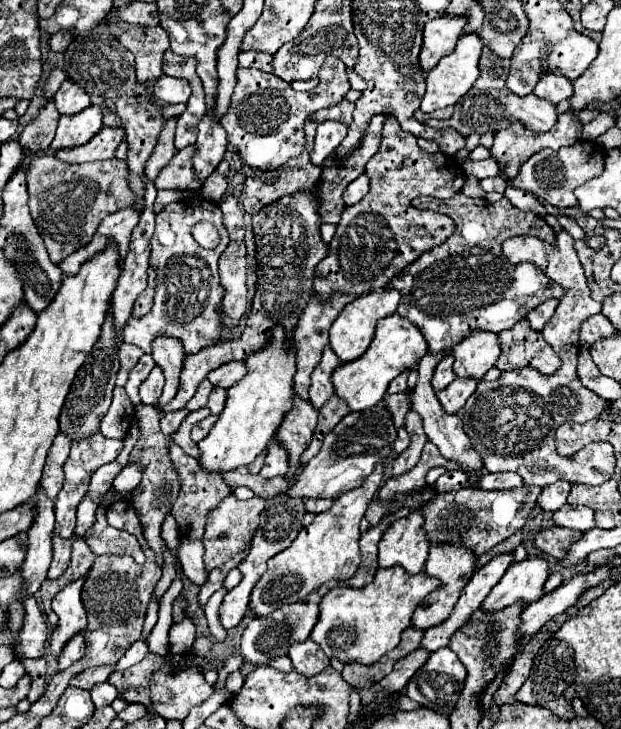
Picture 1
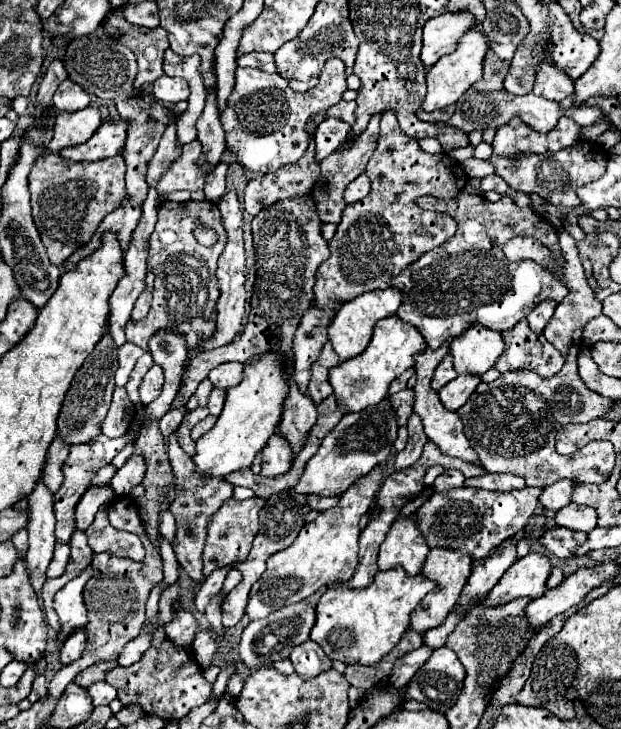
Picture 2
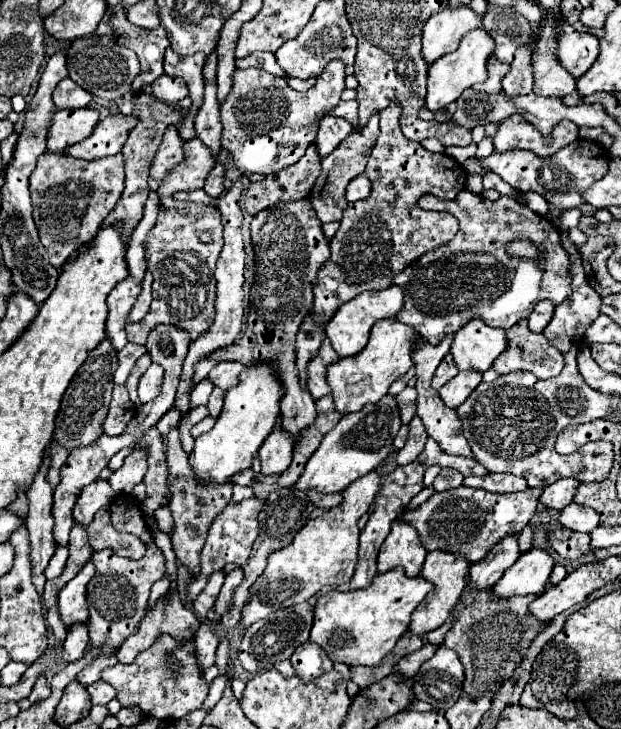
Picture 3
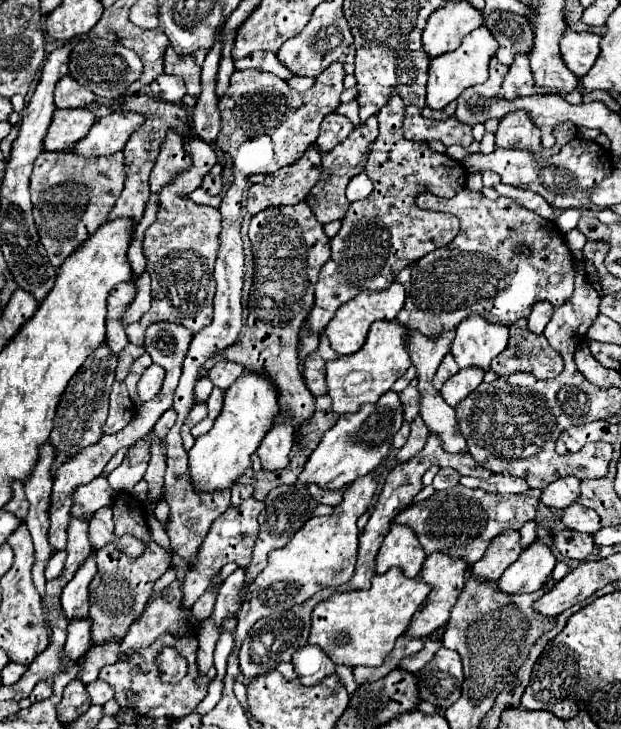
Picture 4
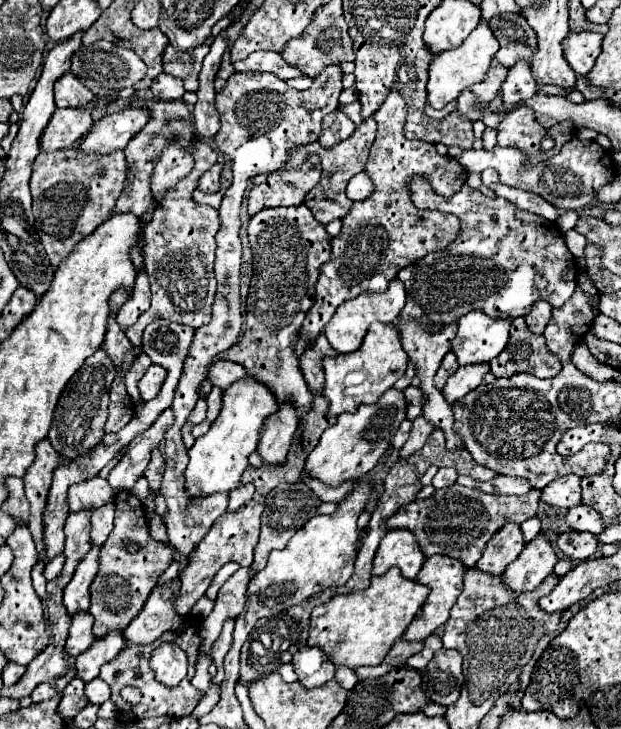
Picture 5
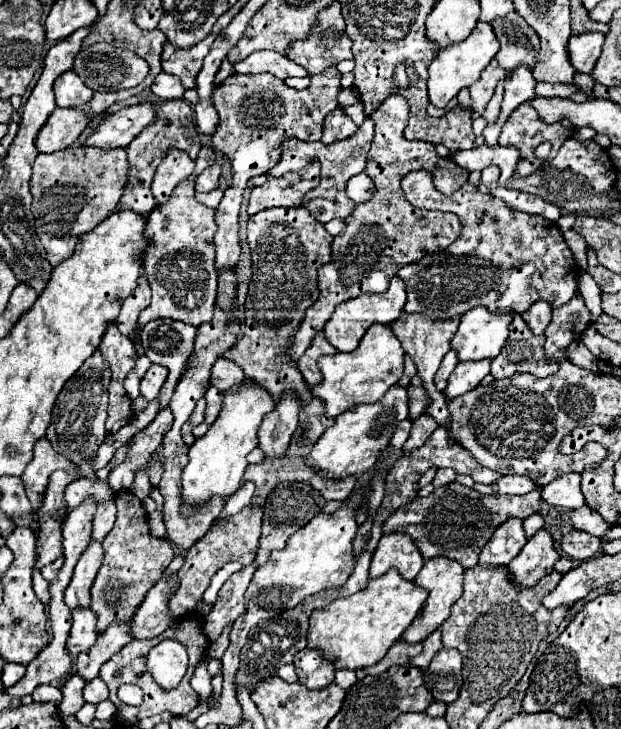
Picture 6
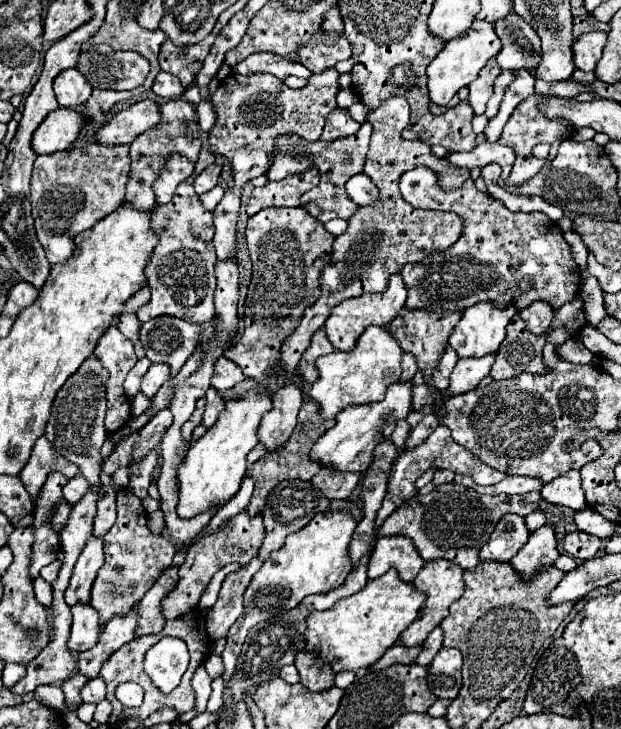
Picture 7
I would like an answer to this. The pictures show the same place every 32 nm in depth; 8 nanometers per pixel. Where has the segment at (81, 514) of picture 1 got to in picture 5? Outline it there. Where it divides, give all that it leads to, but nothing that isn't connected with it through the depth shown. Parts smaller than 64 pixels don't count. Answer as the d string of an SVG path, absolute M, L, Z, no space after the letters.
M92 478L92 480L86 480L86 482L80 482L80 484L74 484L70 490L68 490L68 504L70 504L70 510L80 510L84 504L92 504L94 508L106 504L106 502L112 502L114 500L114 490L110 488L110 484L104 480L104 478Z

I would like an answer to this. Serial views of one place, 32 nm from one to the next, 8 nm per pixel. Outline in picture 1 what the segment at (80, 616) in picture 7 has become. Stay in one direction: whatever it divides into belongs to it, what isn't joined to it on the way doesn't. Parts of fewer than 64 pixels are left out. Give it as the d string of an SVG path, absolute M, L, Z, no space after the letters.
M74 636L66 646L64 646L64 652L60 654L58 658L58 670L64 670L68 668L70 664L74 664L76 660L80 660L84 656L84 636Z

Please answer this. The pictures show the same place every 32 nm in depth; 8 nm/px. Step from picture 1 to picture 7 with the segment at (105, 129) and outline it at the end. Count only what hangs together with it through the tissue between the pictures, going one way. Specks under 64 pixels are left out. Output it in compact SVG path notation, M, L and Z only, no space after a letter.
M142 100L110 118L94 138L102 144L126 144L156 124L160 124L160 106Z

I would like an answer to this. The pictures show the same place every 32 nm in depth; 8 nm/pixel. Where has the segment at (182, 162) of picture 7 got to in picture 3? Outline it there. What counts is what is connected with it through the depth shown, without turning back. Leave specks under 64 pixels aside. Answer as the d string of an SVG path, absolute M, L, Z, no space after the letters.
M168 128L168 132L164 134L164 140L154 156L152 168L150 168L150 176L148 176L148 186L150 190L158 190L164 176L168 176L168 172L172 172L172 168L176 168L176 164L180 164L180 160L184 160L184 150L182 150L182 140L176 128Z

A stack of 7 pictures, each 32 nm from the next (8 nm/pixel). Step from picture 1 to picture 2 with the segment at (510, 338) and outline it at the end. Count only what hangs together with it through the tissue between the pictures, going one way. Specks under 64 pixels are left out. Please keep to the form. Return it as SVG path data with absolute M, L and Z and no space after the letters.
M520 320L520 324L504 332L504 344L506 350L494 364L500 374L512 370L532 370L538 376L550 378L556 376L564 364L560 352L544 340L544 334L534 334L526 320Z

